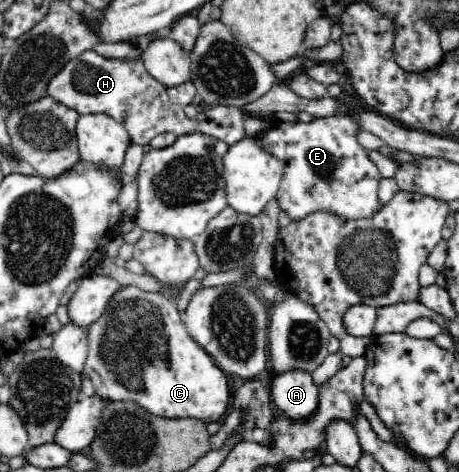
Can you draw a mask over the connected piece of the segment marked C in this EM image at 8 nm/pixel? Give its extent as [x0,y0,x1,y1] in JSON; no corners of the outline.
[83,286,232,425]

